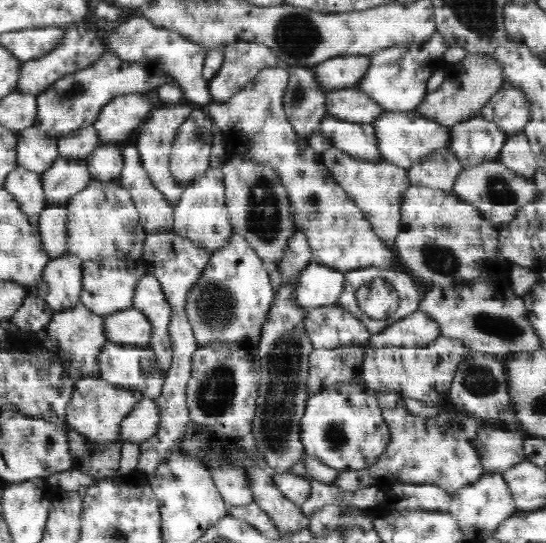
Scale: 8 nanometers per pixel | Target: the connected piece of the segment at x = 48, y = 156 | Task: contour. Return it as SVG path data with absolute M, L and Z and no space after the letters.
M34 126L17 132L17 163L39 175L60 159L57 140Z

